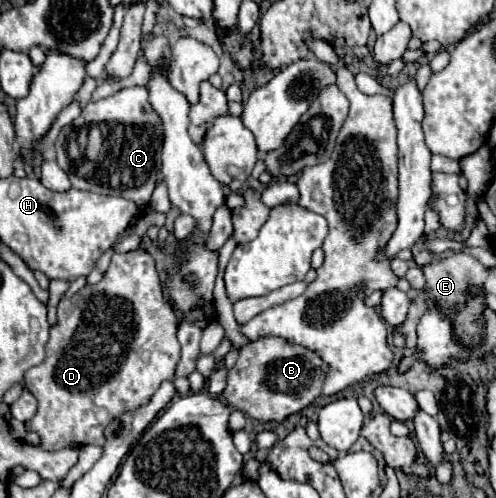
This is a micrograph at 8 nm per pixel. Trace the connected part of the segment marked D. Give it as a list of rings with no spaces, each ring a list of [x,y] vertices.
[[[145,249],[113,253],[111,265],[97,285],[85,285],[71,299],[63,297],[59,301],[57,323],[49,331],[45,351],[45,361],[25,373],[25,389],[29,389],[39,403],[35,417],[29,421],[31,431],[41,435],[43,445],[49,435],[55,435],[55,449],[87,443],[103,445],[103,429],[113,419],[115,409],[125,413],[145,405],[161,381],[173,379],[181,355],[177,317],[173,305],[163,295],[155,259]]]

